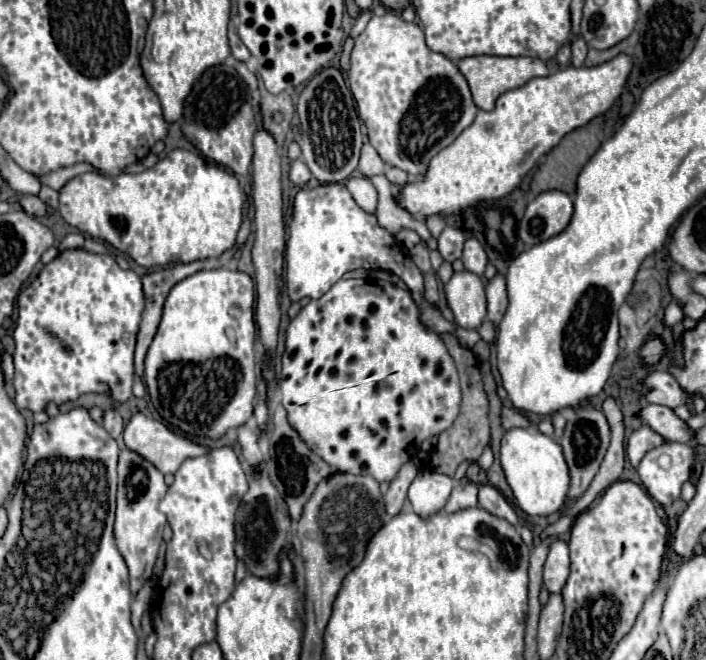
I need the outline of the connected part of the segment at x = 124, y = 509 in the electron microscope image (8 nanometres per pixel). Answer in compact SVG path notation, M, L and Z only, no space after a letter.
M124 447L118 461L118 507L116 507L116 545L124 555L130 569L130 591L136 595L144 581L152 575L152 567L158 557L162 543L162 529L166 525L166 515L158 509L160 499L166 495L168 485L164 475L140 453Z

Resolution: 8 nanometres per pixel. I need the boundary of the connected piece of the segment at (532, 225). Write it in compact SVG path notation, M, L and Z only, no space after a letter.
M544 191L528 203L518 235L526 247L534 247L562 233L574 213L572 199L562 191Z

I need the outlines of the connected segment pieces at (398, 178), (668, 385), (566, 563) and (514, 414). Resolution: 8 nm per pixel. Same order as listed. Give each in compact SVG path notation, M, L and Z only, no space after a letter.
M386 167L386 173L384 173L384 175L388 177L388 181L390 181L392 185L402 185L404 181L410 179L408 173L404 173L404 171L398 169L398 167Z
M652 371L646 377L646 399L648 403L656 403L656 405L664 405L670 409L676 409L678 405L684 403L684 391L678 385L678 381L674 379L674 375L670 373L662 373L662 371Z
M554 541L550 545L550 553L544 565L544 587L548 593L560 593L566 585L570 573L570 559L568 559L568 545L564 541Z
M502 409L502 425L504 429L514 429L514 427L528 427L528 419L516 411L516 409Z

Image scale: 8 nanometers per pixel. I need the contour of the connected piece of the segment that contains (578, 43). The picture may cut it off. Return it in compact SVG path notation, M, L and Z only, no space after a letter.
M582 37L574 39L574 41L572 41L572 65L574 65L574 67L582 67L586 55L588 55L588 45L586 45L586 41L584 41Z

